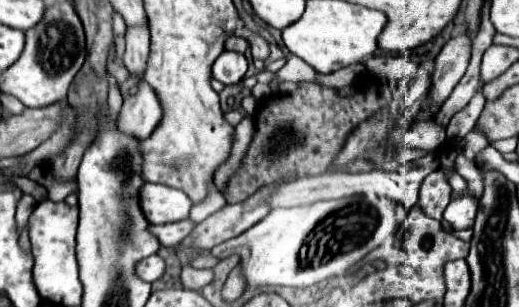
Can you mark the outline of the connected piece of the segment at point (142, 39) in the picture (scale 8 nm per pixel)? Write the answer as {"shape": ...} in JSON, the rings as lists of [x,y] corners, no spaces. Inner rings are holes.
{"shape":[[[129,25],[125,33],[127,41],[127,51],[123,57],[125,67],[129,73],[139,73],[143,75],[147,57],[149,57],[149,27],[147,25]]]}

